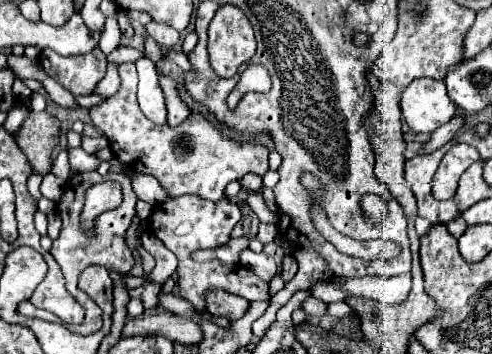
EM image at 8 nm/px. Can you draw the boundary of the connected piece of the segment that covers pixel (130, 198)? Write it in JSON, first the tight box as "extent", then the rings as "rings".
{"extent":[18,171,137,335],"rings":[[[85,171],[85,173],[73,173],[67,183],[65,183],[65,193],[61,197],[61,203],[57,205],[57,213],[61,215],[63,219],[63,227],[61,227],[61,233],[59,237],[53,241],[53,247],[51,247],[51,255],[55,257],[55,261],[61,265],[61,271],[63,271],[63,277],[65,277],[65,287],[67,291],[77,299],[77,303],[85,309],[85,319],[81,325],[69,325],[65,321],[61,321],[57,315],[49,313],[49,311],[41,311],[36,309],[35,306],[29,301],[23,301],[19,304],[18,311],[25,317],[37,317],[37,319],[43,319],[43,321],[53,321],[53,323],[61,323],[65,325],[69,331],[73,333],[79,333],[79,335],[91,335],[91,333],[97,333],[103,325],[103,311],[99,309],[99,306],[85,293],[77,287],[77,275],[89,267],[89,265],[103,265],[107,267],[109,271],[111,269],[117,269],[121,273],[129,273],[131,267],[133,267],[133,255],[131,251],[127,249],[125,245],[125,231],[127,227],[131,225],[131,219],[135,215],[135,203],[137,203],[137,195],[133,191],[133,185],[131,185],[131,175],[127,171],[121,171],[121,173],[109,173],[107,179],[115,179],[121,183],[123,192],[123,203],[113,209],[113,211],[105,211],[97,217],[97,221],[93,223],[93,229],[89,231],[83,231],[81,229],[81,209],[83,209],[83,203],[85,203],[85,191],[89,189],[91,183],[97,183],[97,181],[103,181],[105,177],[101,177],[97,171]]]}

